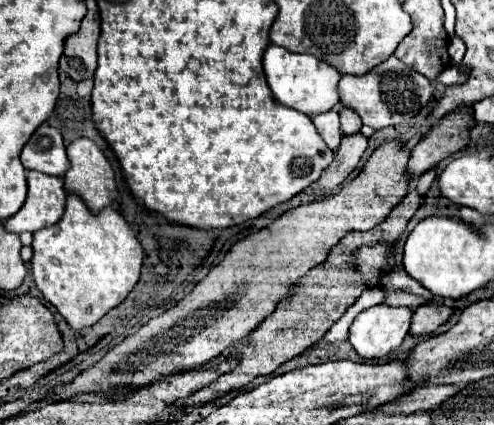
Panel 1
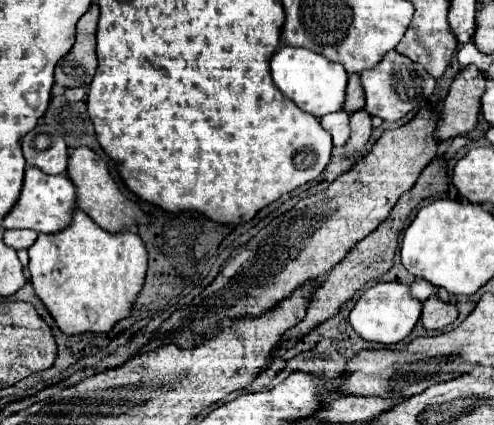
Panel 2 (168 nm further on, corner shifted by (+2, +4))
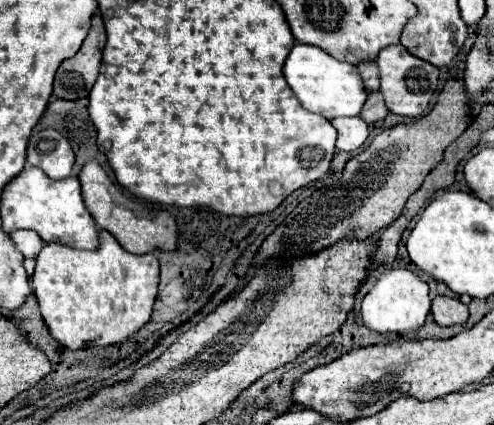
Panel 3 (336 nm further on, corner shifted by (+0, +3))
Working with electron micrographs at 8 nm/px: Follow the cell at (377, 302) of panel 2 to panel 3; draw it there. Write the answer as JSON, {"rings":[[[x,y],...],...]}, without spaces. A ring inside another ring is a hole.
{"rings":[[[388,269],[380,275],[376,285],[370,289],[370,293],[362,299],[360,315],[368,329],[378,333],[406,333],[406,331],[418,331],[426,315],[430,313],[430,295],[428,295],[428,283],[414,275],[408,269]]]}

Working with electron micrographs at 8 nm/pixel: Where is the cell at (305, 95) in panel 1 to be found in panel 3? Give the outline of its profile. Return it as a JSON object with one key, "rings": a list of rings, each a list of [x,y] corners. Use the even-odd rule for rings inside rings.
{"rings":[[[296,43],[292,47],[284,63],[284,77],[304,109],[324,115],[330,121],[340,115],[358,115],[368,97],[366,91],[362,91],[362,79],[354,65],[336,61],[326,51],[312,45]]]}

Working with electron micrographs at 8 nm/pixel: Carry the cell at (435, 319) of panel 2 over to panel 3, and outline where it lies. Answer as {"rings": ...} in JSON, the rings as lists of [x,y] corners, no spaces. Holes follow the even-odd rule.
{"rings":[[[434,297],[432,299],[432,317],[440,327],[450,327],[454,323],[466,323],[468,307],[450,297]]]}

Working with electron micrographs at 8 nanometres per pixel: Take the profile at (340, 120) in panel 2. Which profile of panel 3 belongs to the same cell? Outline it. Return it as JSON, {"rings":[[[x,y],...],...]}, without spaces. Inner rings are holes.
{"rings":[[[336,117],[332,125],[338,131],[338,141],[336,141],[338,151],[354,151],[362,147],[368,137],[368,125],[360,121],[360,117]]]}

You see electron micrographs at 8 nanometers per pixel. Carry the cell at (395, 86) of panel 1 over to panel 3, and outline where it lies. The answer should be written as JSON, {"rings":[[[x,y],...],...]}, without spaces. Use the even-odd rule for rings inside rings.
{"rings":[[[392,45],[392,47],[382,49],[382,53],[376,59],[376,65],[380,71],[378,91],[382,93],[388,111],[402,117],[420,117],[438,89],[438,69],[410,55],[402,45]]]}

